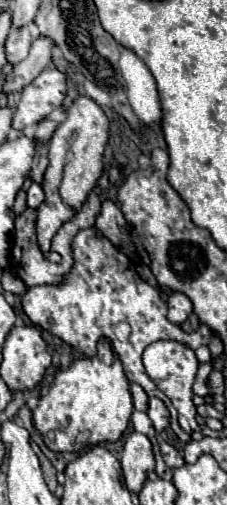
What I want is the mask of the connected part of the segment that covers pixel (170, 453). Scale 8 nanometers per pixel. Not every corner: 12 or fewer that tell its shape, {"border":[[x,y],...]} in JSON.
{"border":[[160,442],[164,462],[170,468],[184,464],[174,446]]}

